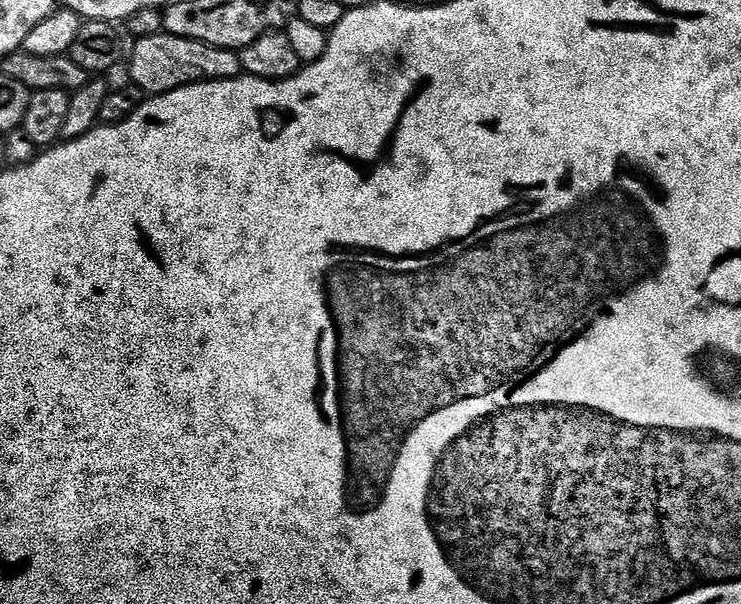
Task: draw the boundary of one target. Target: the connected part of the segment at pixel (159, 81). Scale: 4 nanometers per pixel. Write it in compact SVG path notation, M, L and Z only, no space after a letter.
M162 31L157 36L136 40L133 45L128 72L132 75L133 82L142 91L148 92L144 94L149 97L165 96L188 84L202 84L205 80L232 80L242 72L239 51L210 46L194 38L172 36Z

